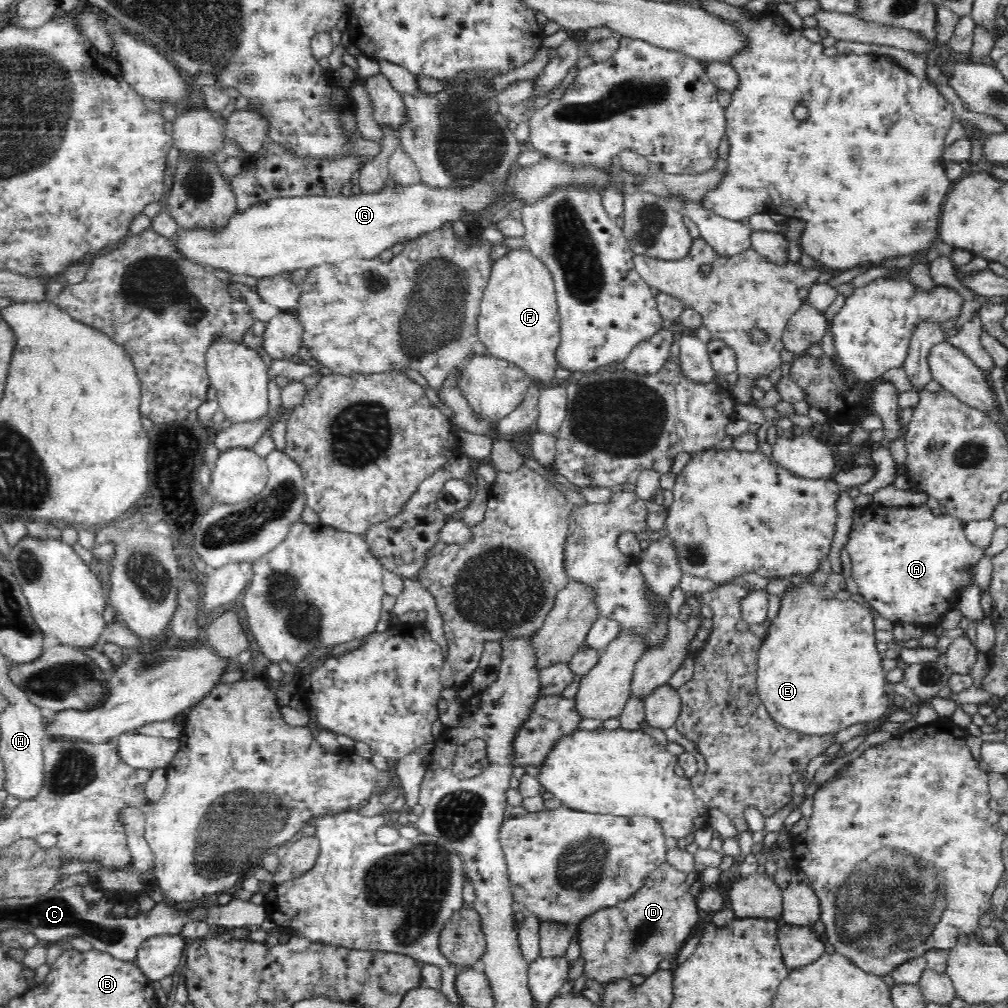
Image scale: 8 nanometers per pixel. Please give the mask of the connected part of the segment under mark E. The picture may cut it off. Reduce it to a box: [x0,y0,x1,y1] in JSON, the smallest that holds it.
[755,576,892,735]

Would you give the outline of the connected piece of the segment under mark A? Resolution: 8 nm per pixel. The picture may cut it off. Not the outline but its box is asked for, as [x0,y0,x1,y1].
[842,502,984,627]

